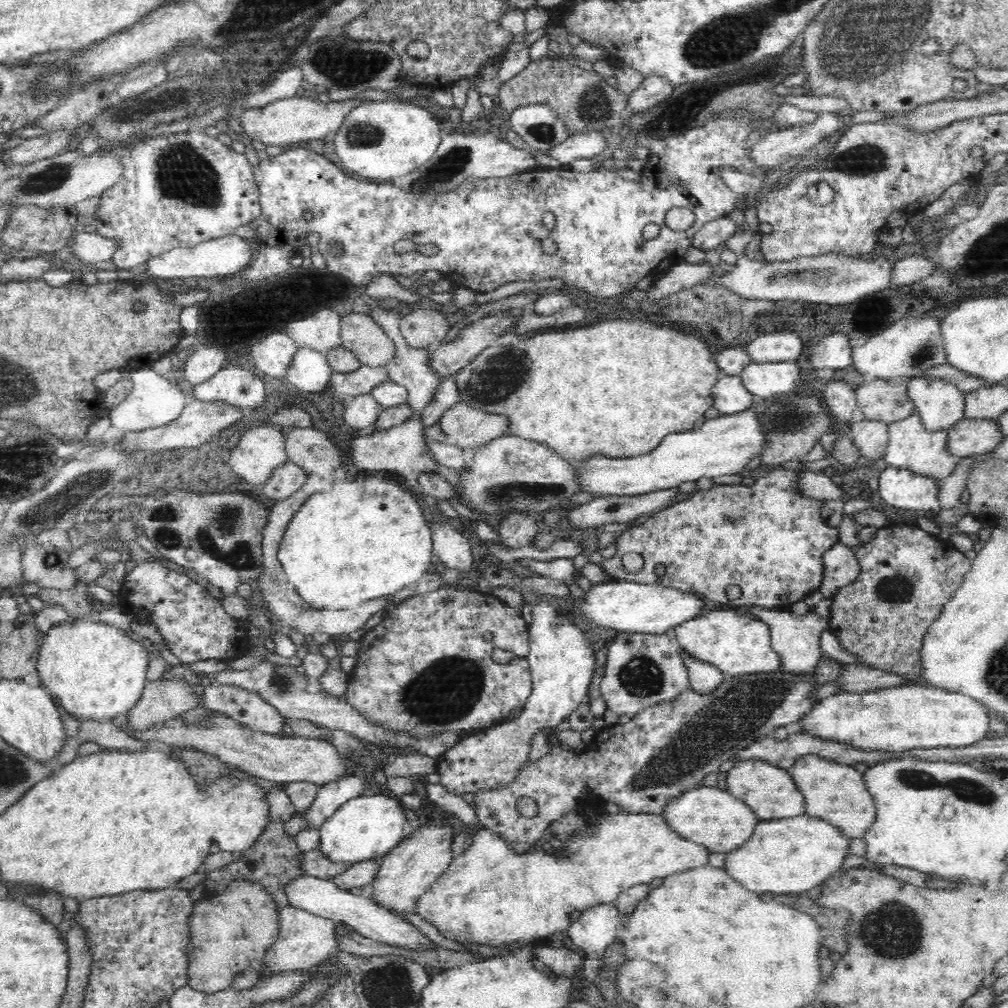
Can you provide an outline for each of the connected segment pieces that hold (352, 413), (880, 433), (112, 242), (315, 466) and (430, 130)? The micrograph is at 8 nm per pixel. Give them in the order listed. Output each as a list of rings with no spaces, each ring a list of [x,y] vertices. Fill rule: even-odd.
[[[362,393],[345,399],[345,424],[352,430],[374,426],[385,409],[372,393]]]
[[[865,419],[852,424],[847,436],[869,460],[885,456],[890,444],[891,428],[880,420]]]
[[[78,229],[71,248],[75,256],[84,263],[103,262],[110,260],[113,254],[120,250],[122,241],[119,238],[102,236],[98,232],[85,233]]]
[[[286,428],[284,431],[285,436],[285,448],[287,460],[304,468],[306,472],[320,472],[324,476],[328,476],[332,470],[343,468],[341,462],[346,460],[341,458],[339,450],[336,444],[327,438],[318,429],[310,428]]]
[[[398,100],[360,102],[343,119],[334,136],[340,168],[364,178],[394,180],[428,162],[440,146],[439,123],[423,107]]]

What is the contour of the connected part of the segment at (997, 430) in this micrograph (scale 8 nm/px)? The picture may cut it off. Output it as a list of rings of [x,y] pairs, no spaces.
[[[964,418],[948,428],[948,451],[973,458],[993,452],[1006,440],[998,418]]]

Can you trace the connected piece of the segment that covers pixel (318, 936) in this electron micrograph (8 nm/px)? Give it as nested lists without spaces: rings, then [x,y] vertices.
[[[292,904],[282,907],[279,914],[283,929],[280,930],[279,941],[270,952],[274,974],[318,966],[338,949],[340,932],[334,919],[320,917],[311,911],[292,907]]]

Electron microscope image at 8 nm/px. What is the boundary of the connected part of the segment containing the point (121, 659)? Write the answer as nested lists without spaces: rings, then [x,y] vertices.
[[[89,617],[73,618],[58,622],[45,634],[37,660],[37,671],[42,686],[49,688],[55,702],[80,720],[104,721],[127,714],[140,701],[149,678],[148,652],[150,647],[142,636],[129,629],[122,630],[106,622],[93,622]]]

